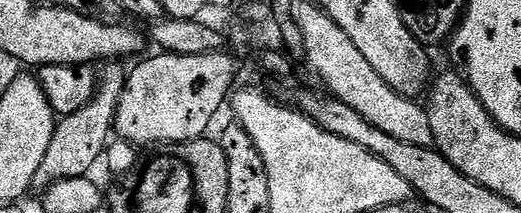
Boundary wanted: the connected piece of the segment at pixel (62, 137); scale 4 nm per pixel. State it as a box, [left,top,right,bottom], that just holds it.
[33,64,126,192]

